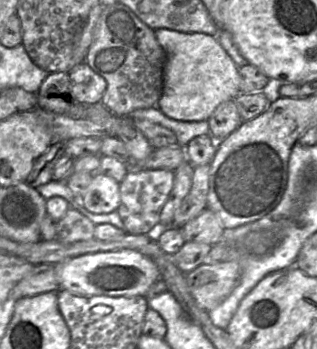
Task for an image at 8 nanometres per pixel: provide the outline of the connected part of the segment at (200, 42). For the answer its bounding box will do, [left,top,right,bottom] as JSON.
[155,29,241,121]

